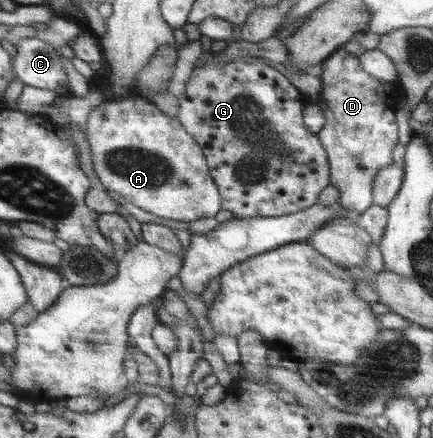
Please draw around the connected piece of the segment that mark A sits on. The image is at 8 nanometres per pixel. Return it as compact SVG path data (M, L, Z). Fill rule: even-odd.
M141 94L104 101L87 116L87 141L94 169L106 189L120 194L128 203L145 212L178 222L215 218L224 209L223 197L212 177L204 147L185 129L179 118L169 117Z

